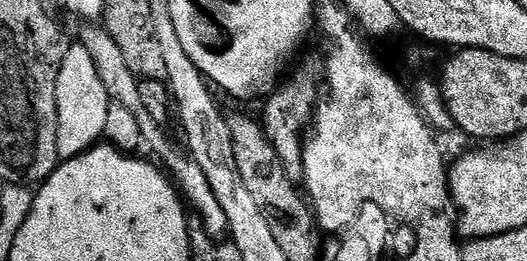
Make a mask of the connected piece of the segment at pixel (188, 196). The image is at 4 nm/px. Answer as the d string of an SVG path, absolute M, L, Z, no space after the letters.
M88 22L83 27L84 29L78 36L78 43L86 46L86 51L90 53L90 58L98 69L98 78L102 78L102 86L106 86L109 101L126 106L126 110L130 110L130 114L134 114L134 118L138 118L138 126L142 126L142 138L146 148L153 152L151 155L166 169L167 175L174 181L181 197L187 201L191 209L193 206L197 211L195 213L202 222L206 234L210 234L217 242L223 241L228 236L226 213L222 210L218 198L215 197L214 190L210 190L210 182L207 181L206 174L198 167L198 162L194 162L188 155L185 145L178 140L177 142L171 140L167 132L169 129L154 122L154 118L150 118L146 105L138 94L140 80L134 74L134 70L130 70L126 57L122 55L121 48L115 44L114 38L110 38L110 34L99 23Z

